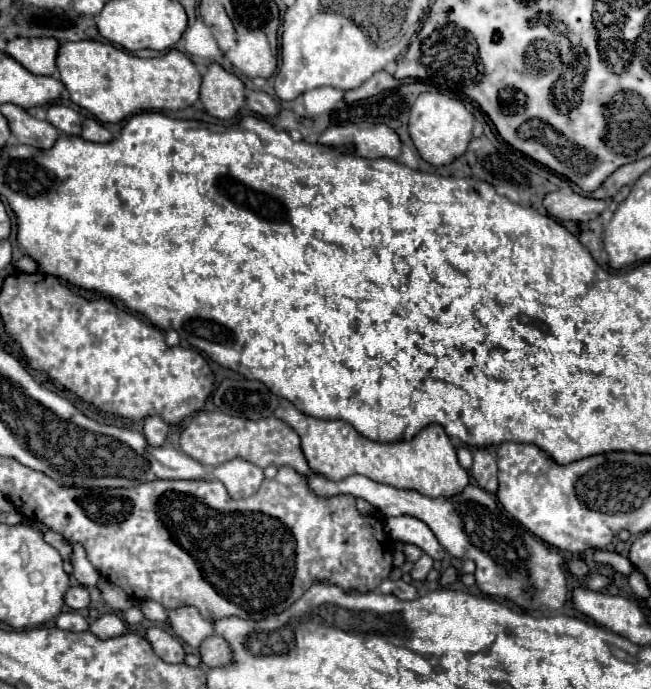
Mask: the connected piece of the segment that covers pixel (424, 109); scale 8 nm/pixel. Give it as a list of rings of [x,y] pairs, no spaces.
[[[432,90],[421,93],[411,107],[409,113],[409,135],[419,151],[419,155],[429,161],[431,165],[447,165],[453,159],[461,157],[471,141],[471,137],[480,137],[483,134],[483,123],[478,121],[473,127],[473,115],[469,107],[472,105],[464,103],[449,93],[441,93]]]

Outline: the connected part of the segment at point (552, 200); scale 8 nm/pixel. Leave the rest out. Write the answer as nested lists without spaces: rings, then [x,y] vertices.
[[[553,191],[549,195],[545,195],[543,205],[547,209],[547,213],[555,219],[561,221],[591,221],[595,217],[601,215],[601,211],[607,207],[607,201],[601,199],[591,199],[591,197],[583,197],[579,193],[561,193],[561,191]]]

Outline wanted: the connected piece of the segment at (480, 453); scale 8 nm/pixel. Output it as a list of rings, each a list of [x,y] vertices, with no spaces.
[[[473,449],[473,467],[471,475],[479,483],[481,489],[489,493],[497,493],[497,461],[489,449]]]

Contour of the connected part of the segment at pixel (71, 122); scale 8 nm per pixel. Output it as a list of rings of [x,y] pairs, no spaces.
[[[51,105],[47,109],[47,121],[65,135],[81,135],[81,117],[67,105]]]

